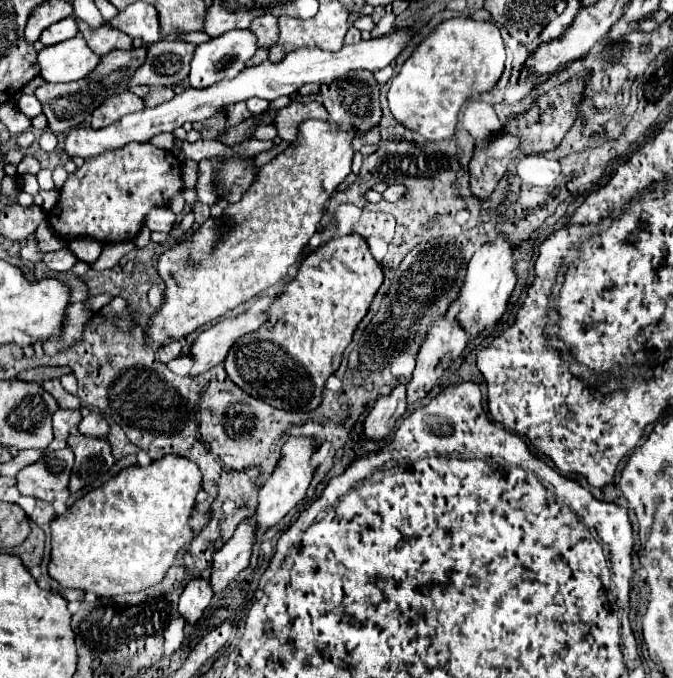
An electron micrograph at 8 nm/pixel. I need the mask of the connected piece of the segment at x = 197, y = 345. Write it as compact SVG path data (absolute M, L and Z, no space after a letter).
M245 311L239 313L237 317L229 317L229 319L221 319L219 323L211 325L209 329L205 329L193 343L191 353L195 355L197 363L193 365L189 375L199 375L219 363L225 361L227 351L231 349L231 345L245 333L251 333L255 329L259 329L261 325L267 323L267 313L253 313L253 311Z

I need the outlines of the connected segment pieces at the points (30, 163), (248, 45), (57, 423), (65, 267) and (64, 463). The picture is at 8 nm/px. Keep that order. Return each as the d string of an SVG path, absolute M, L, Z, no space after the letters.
M25 157L19 165L17 165L17 173L19 175L27 175L27 173L31 173L31 175L37 175L41 171L41 165L39 165L39 161L37 159L33 159L33 157Z
M235 29L231 33L223 33L223 37L215 37L209 43L201 43L195 49L195 57L191 61L191 73L189 83L193 89L205 89L211 87L223 79L235 77L241 69L245 69L245 61L251 59L257 51L255 35L249 29Z
M59 409L59 411L53 415L53 431L55 431L55 439L67 441L71 429L77 427L81 419L83 419L83 417L81 417L81 411Z
M59 249L59 251L47 253L43 261L45 261L45 265L47 265L49 269L53 269L53 271L69 271L79 259L77 259L77 255L75 255L73 251L69 251L69 249Z
M71 447L45 451L37 463L19 471L17 475L19 493L51 503L57 493L67 489L73 461L75 457Z

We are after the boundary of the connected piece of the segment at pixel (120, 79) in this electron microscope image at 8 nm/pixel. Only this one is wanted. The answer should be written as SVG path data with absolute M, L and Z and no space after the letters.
M143 45L139 49L127 49L127 51L117 49L117 51L111 51L111 53L103 55L97 69L81 81L75 81L75 83L45 83L39 89L35 89L35 97L43 105L43 115L49 121L49 129L53 133L63 133L67 129L75 129L75 125L87 125L91 121L91 113L107 97L119 95L129 87L129 81L135 75L135 71L139 69L139 65L143 65L145 55L147 55L147 45Z

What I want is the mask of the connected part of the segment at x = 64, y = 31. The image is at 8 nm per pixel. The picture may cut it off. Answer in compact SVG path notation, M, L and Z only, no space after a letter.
M67 17L67 19L61 19L61 21L57 21L57 23L53 23L51 27L47 27L43 33L41 33L41 37L39 37L39 41L47 47L47 45L57 45L59 41L67 41L67 39L71 39L71 37L75 37L77 35L77 21L73 19L73 17Z

